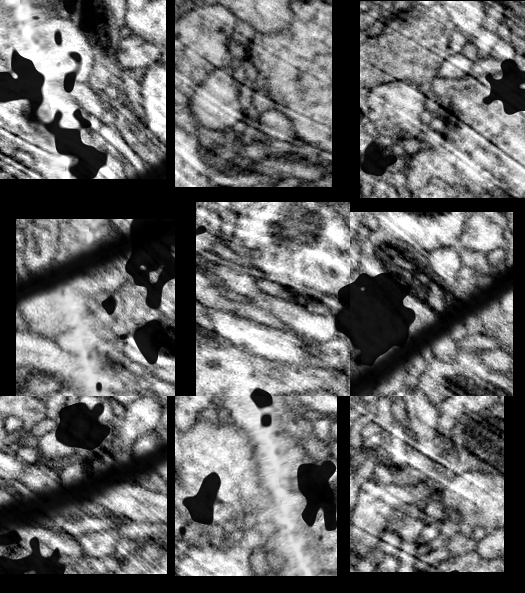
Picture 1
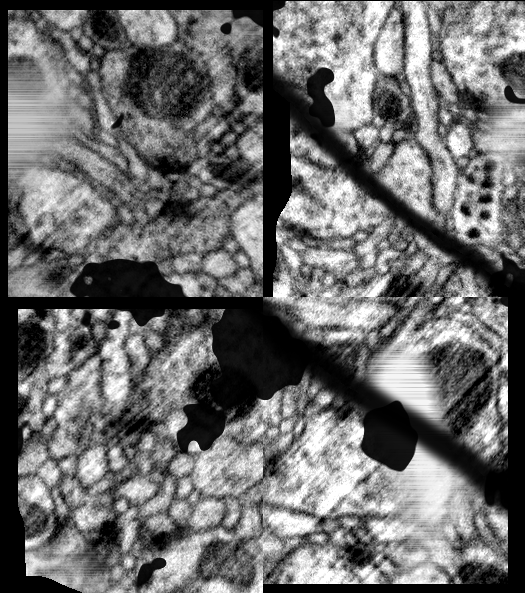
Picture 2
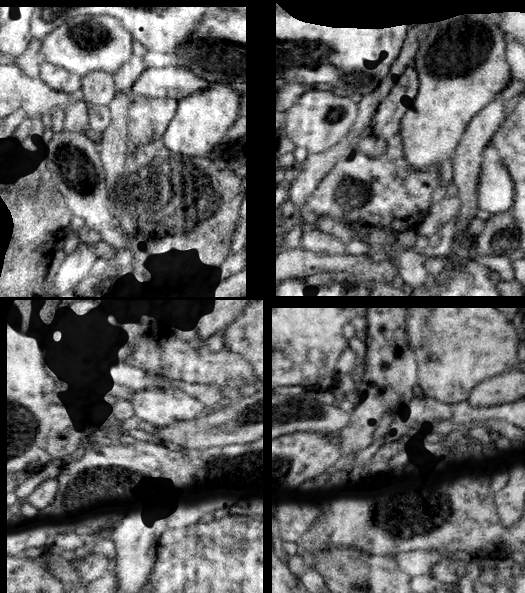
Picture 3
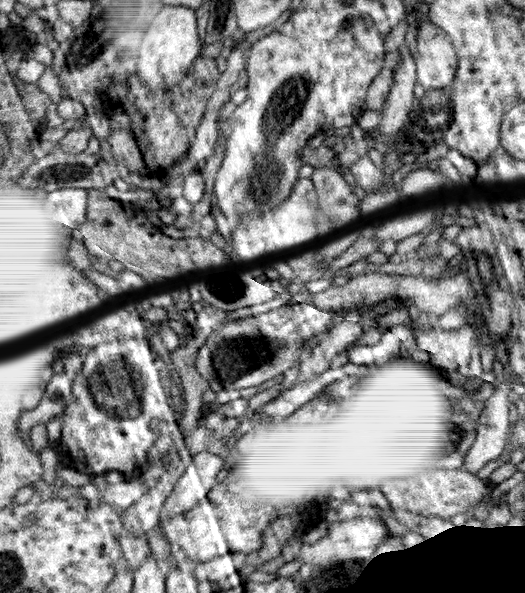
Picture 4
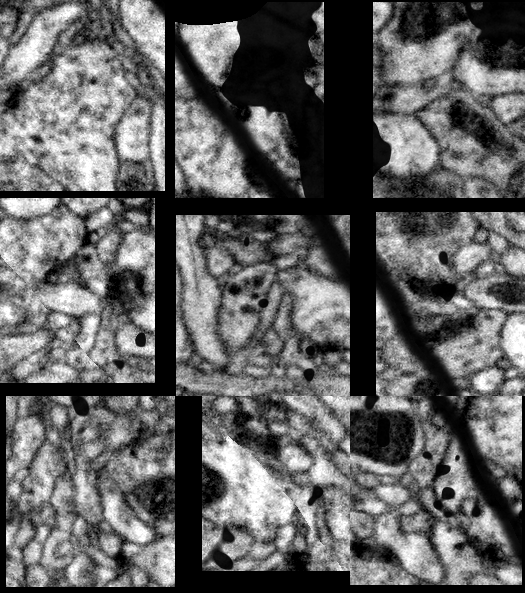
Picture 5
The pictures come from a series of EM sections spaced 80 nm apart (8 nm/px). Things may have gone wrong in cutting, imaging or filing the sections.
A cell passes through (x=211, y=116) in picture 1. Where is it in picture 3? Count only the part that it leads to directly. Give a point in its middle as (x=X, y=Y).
(x=496, y=190)

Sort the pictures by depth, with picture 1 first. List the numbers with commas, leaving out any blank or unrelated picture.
1, 4, 5, 2, 3

